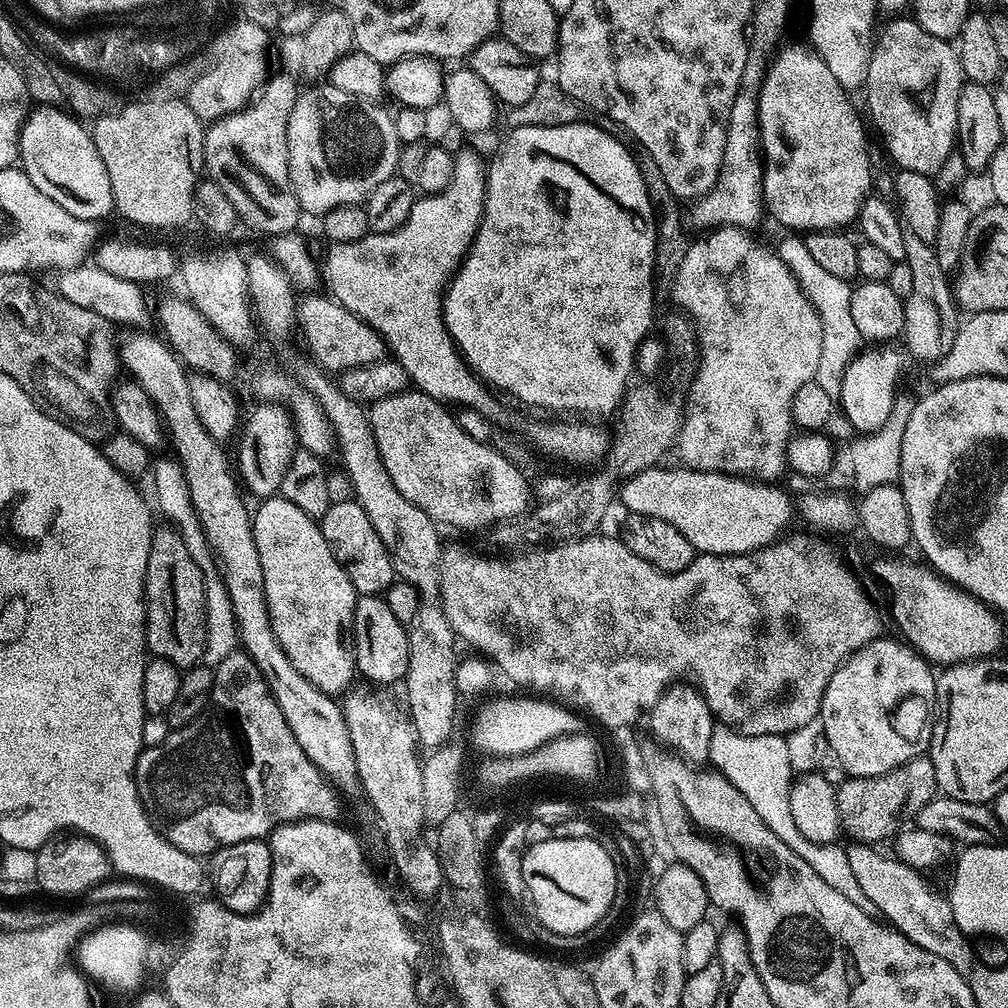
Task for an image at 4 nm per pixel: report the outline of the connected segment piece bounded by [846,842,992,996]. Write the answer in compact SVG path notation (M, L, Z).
M863 842L851 843L847 848L847 856L851 869L865 895L878 906L881 915L896 928L904 937L910 938L915 945L935 954L965 977L976 994L976 976L992 976L992 967L985 965L977 951L972 950L971 939L954 920L951 903L934 894L917 869L906 866L891 855L884 855L873 845Z

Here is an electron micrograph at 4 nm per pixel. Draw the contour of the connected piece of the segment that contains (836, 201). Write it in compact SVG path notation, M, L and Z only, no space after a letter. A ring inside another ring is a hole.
M800 48L783 52L781 51L778 58L771 61L768 75L764 77L764 85L760 88L760 147L764 162L764 202L767 215L772 215L782 227L788 228L784 230L791 230L796 234L847 229L848 220L855 221L859 217L860 208L873 191L872 164L868 161L868 140L864 137L864 124L860 121L855 106L848 101L851 100L849 93L845 92L842 86L838 86L834 74L830 74L830 69L826 67L826 62L822 62L820 56L811 50L803 52Z

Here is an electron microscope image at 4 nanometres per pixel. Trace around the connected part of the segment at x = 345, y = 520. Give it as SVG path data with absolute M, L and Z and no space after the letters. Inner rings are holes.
M355 498L346 502L332 504L324 516L319 517L318 523L334 558L346 570L346 578L354 586L360 596L380 596L387 592L397 579L396 567L392 565L392 556L386 550L382 538L378 538L378 530L366 518L366 510Z

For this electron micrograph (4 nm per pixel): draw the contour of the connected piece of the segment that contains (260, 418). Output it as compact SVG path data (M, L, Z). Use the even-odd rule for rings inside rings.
M260 402L255 406L257 408L249 414L248 421L245 424L243 421L242 431L238 436L238 441L240 440L240 470L238 466L238 476L245 489L248 487L254 495L260 496L259 498L267 498L279 493L282 486L282 474L286 474L286 470L292 461L292 455L298 451L296 425L292 423L292 415L283 404L266 404Z

